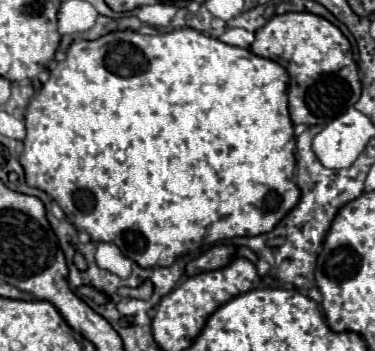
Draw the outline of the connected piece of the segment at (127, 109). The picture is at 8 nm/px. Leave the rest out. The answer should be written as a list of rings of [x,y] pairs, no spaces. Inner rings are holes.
[[[180,28],[180,30],[172,30],[172,32],[166,32],[166,34],[156,34],[156,36],[142,36],[142,34],[136,34],[136,32],[112,32],[112,34],[106,34],[98,40],[76,40],[72,42],[72,46],[68,48],[68,54],[66,54],[66,60],[64,62],[58,62],[56,68],[50,72],[50,80],[42,86],[42,90],[32,98],[28,110],[26,110],[26,140],[24,140],[24,150],[20,154],[20,164],[24,166],[24,172],[26,172],[26,182],[30,186],[36,186],[44,192],[48,192],[56,202],[58,206],[64,210],[66,218],[76,226],[76,230],[84,230],[90,234],[92,242],[112,242],[120,248],[120,252],[130,258],[132,262],[136,262],[138,266],[142,268],[154,268],[154,266],[170,266],[174,264],[174,260],[182,254],[186,254],[186,244],[188,242],[204,242],[204,244],[214,244],[214,242],[220,242],[220,240],[228,240],[228,238],[236,238],[236,236],[258,236],[258,234],[266,234],[266,232],[272,232],[276,228],[278,222],[282,222],[290,210],[296,208],[296,204],[300,202],[300,188],[296,186],[294,182],[294,170],[296,170],[296,138],[294,138],[294,124],[290,120],[290,114],[288,114],[288,72],[276,64],[274,60],[268,60],[268,58],[260,58],[260,56],[254,56],[250,50],[244,50],[244,48],[236,48],[236,46],[228,46],[216,38],[210,38],[210,36],[204,36],[202,32],[196,32],[192,28]]]

